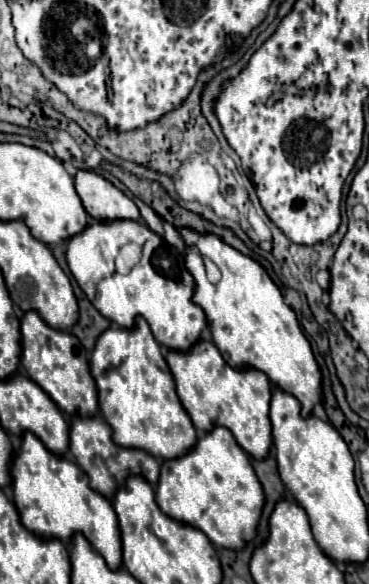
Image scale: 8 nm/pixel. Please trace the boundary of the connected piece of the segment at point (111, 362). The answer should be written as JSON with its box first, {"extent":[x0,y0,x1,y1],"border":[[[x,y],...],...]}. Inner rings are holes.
{"extent":[89,316,195,458],"border":[[[137,316],[133,328],[107,328],[95,342],[89,366],[97,384],[99,410],[113,428],[115,444],[143,448],[155,458],[183,456],[183,452],[195,444],[195,426],[179,404],[163,350],[153,338],[145,318]]]}

